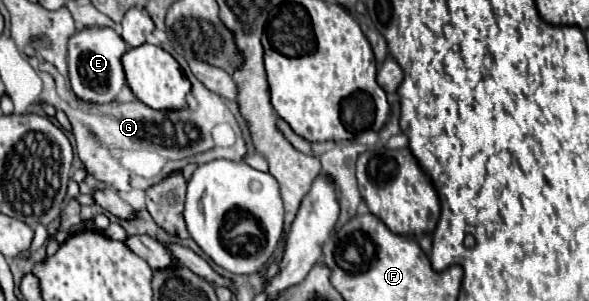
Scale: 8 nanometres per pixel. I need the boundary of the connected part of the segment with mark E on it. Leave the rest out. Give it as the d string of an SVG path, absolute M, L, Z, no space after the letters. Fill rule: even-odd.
M85 28L69 38L69 80L77 98L91 104L109 104L119 100L121 88L127 84L121 58L131 50L125 40L111 28Z

